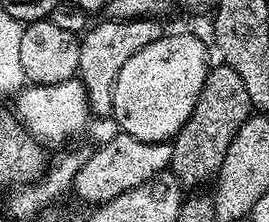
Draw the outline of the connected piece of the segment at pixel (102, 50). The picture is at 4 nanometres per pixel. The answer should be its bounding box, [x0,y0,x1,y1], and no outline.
[78,19,166,117]

